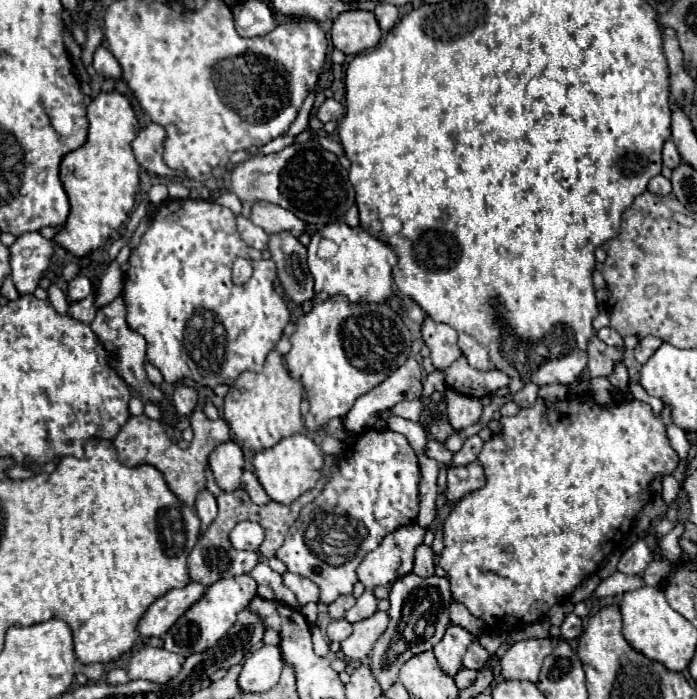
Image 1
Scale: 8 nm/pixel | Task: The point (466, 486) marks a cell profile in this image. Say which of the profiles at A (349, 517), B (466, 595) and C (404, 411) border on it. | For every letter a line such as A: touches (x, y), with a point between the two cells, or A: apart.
A: apart
B: touches (480, 487)
C: apart

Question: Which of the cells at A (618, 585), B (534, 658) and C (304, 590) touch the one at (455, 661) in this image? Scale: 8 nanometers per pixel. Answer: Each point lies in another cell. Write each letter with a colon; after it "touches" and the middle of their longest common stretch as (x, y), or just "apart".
A: apart
B: apart
C: apart

